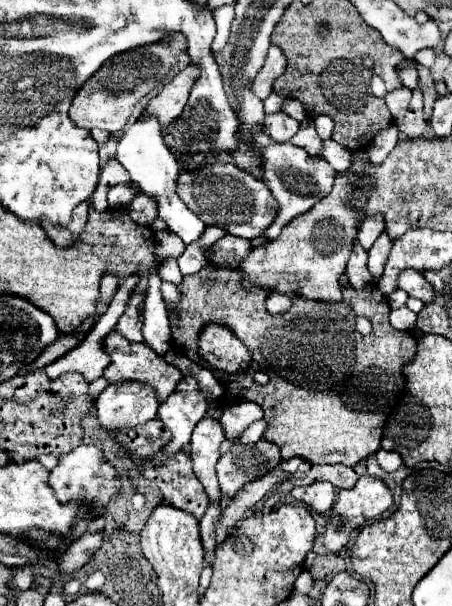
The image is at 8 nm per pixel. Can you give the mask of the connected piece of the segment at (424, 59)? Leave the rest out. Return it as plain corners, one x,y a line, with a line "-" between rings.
432,48
420,50
420,52
414,56
414,60
416,60
420,66
426,66
426,68
430,68
430,66
434,64
434,60
436,60
436,52
434,52

